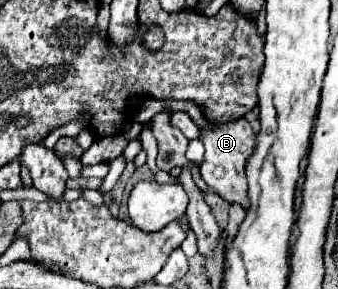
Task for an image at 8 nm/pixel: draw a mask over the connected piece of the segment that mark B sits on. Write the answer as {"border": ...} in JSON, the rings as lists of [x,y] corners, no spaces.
{"border":[[[240,117],[236,121],[230,123],[210,123],[206,119],[208,127],[200,129],[200,141],[204,143],[204,161],[200,165],[200,173],[202,179],[206,181],[206,185],[216,191],[220,197],[224,197],[230,203],[240,203],[242,207],[248,205],[248,195],[246,195],[246,173],[244,173],[244,165],[248,155],[252,153],[254,145],[256,145],[256,133],[252,131],[250,123]]]}

